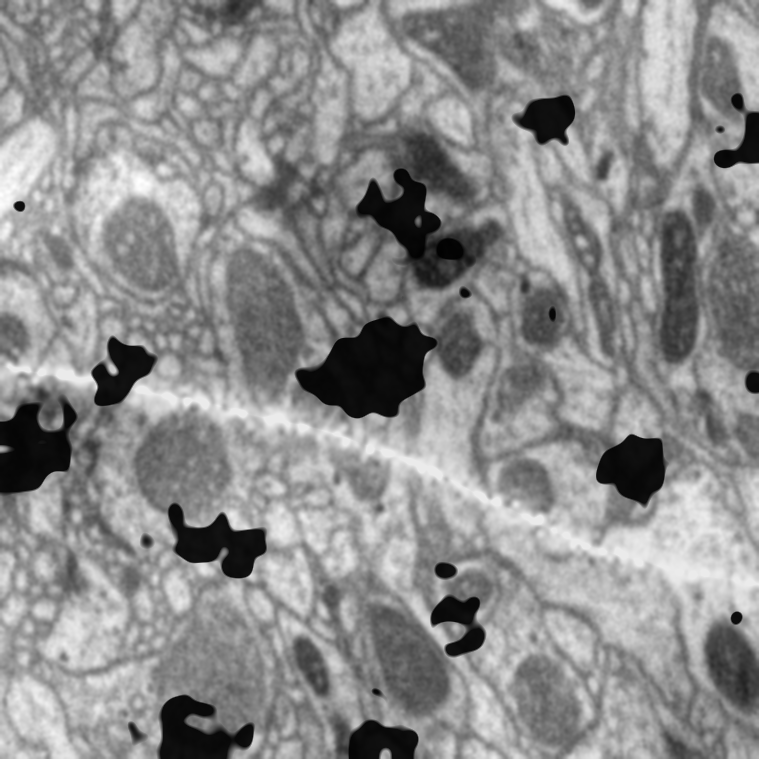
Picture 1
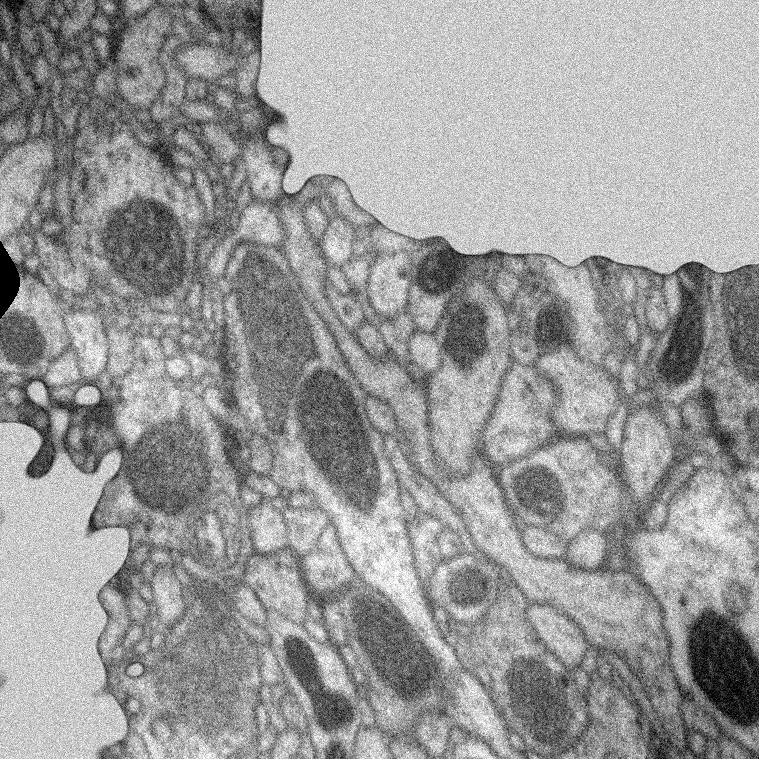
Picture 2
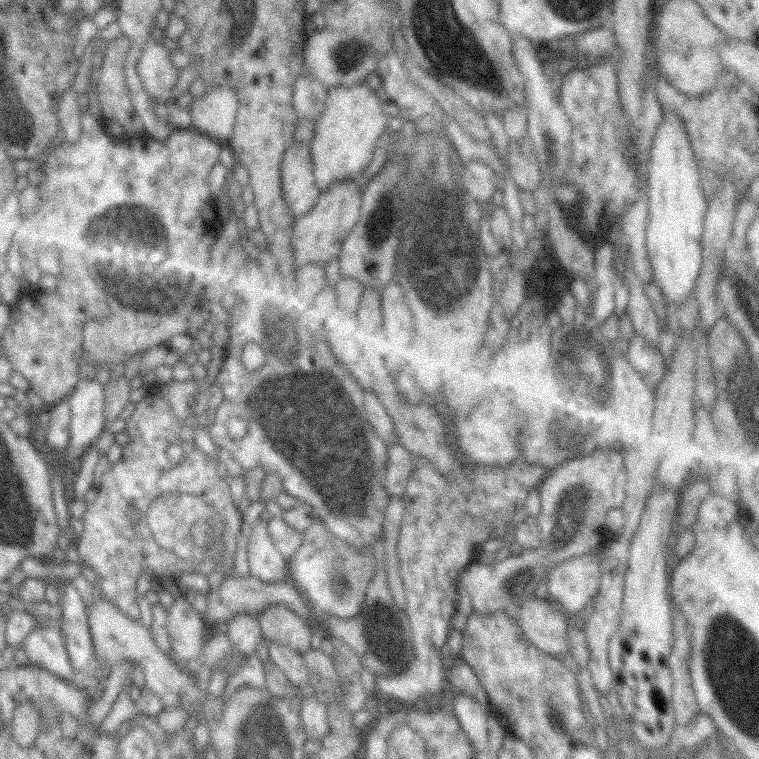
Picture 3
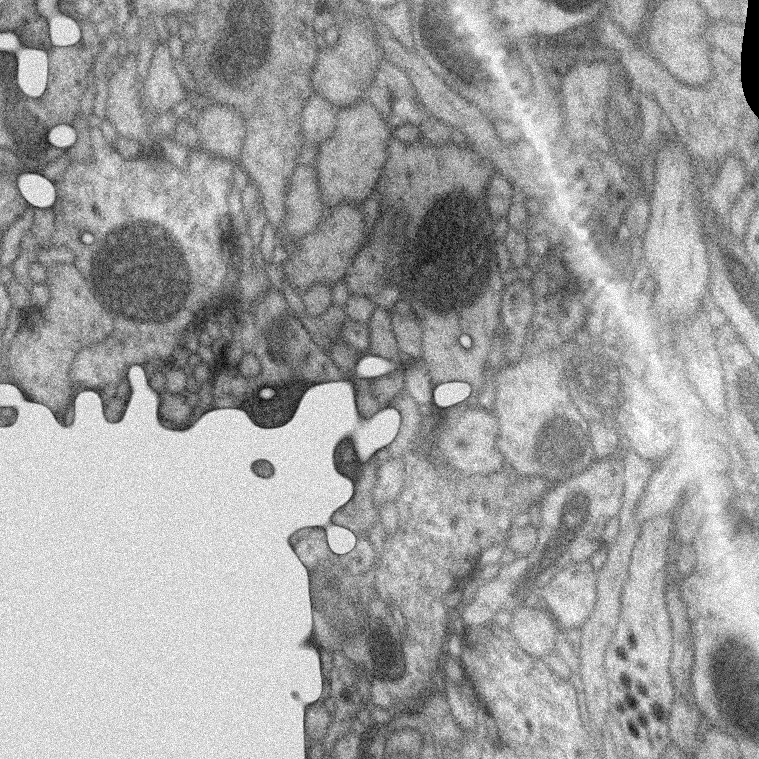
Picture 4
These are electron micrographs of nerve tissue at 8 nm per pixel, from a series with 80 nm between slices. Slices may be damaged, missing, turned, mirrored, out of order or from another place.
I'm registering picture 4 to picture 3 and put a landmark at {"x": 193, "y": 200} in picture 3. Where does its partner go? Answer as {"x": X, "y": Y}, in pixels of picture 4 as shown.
{"x": 206, "y": 212}

